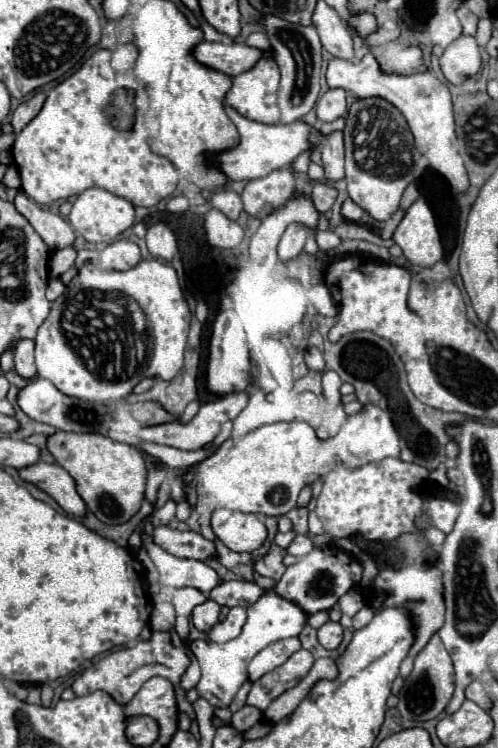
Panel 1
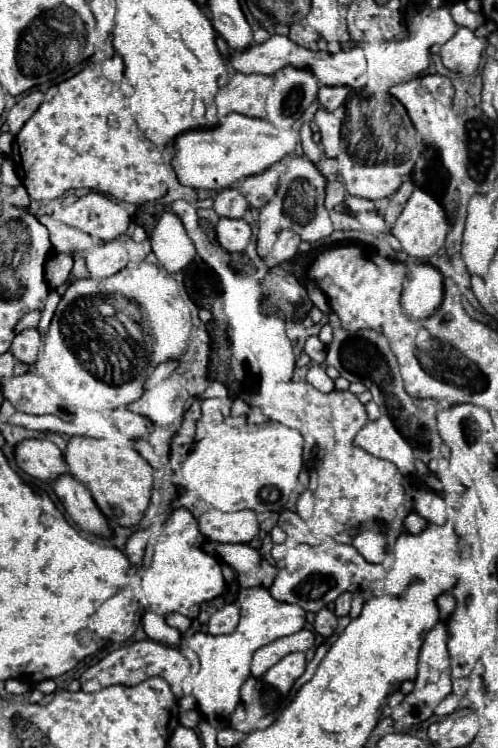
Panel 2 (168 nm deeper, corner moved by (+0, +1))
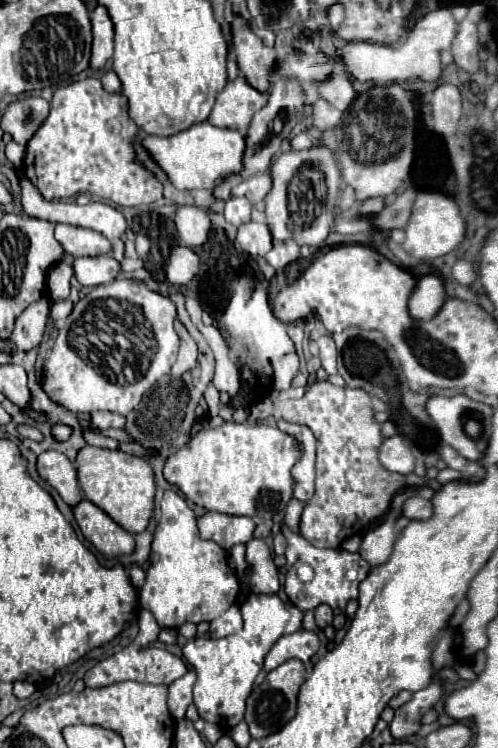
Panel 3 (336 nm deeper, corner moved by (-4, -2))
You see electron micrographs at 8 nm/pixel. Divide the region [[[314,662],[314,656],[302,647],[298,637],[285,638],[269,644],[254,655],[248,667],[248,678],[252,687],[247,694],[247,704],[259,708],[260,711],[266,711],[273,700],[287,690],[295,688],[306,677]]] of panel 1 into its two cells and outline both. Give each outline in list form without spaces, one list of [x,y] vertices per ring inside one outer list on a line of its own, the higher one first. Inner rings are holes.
[[[298,637],[285,638],[285,640],[278,640],[273,644],[269,644],[258,654],[254,655],[248,667],[248,678],[250,683],[256,682],[271,672],[274,668],[278,668],[284,664],[294,652],[302,649],[302,643]]]
[[[307,649],[297,650],[284,664],[251,683],[247,704],[266,711],[273,700],[295,688],[306,677],[314,662],[314,656]]]

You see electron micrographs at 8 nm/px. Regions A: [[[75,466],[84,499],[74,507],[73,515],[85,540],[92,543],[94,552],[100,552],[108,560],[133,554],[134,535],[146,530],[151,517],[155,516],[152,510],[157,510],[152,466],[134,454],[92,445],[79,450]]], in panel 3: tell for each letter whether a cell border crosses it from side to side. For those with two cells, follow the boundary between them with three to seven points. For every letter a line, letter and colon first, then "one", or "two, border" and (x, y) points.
A: two, border (84, 499), (97, 505), (133, 535)

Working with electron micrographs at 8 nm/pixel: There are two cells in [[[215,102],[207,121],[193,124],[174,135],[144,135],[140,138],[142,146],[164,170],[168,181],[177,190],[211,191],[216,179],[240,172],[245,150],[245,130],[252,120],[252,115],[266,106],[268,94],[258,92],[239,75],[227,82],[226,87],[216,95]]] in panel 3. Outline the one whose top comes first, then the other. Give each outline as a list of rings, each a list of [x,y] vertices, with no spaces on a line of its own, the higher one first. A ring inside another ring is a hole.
[[[239,75],[227,82],[216,95],[215,102],[207,122],[218,128],[245,133],[252,115],[266,106],[268,94],[258,92]]]
[[[207,121],[193,124],[170,136],[144,135],[140,141],[152,160],[164,170],[171,185],[180,191],[211,191],[216,179],[240,172],[245,150],[245,133],[218,128]]]

